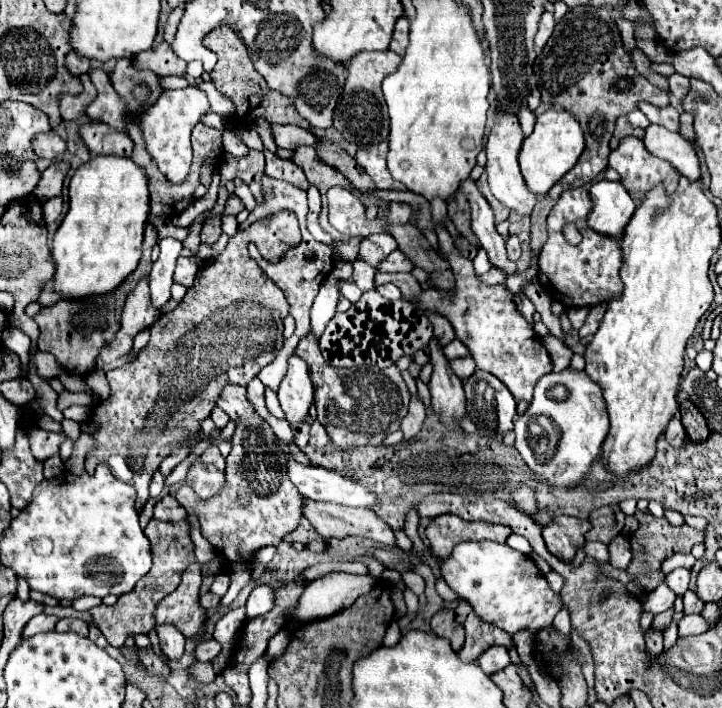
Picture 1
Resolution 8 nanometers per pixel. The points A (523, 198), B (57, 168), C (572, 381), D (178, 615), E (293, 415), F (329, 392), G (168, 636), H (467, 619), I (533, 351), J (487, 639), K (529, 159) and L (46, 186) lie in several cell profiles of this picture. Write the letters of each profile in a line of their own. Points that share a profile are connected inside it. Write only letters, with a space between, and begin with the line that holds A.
A
B L
C
D
E
F
G
H J
I
K

